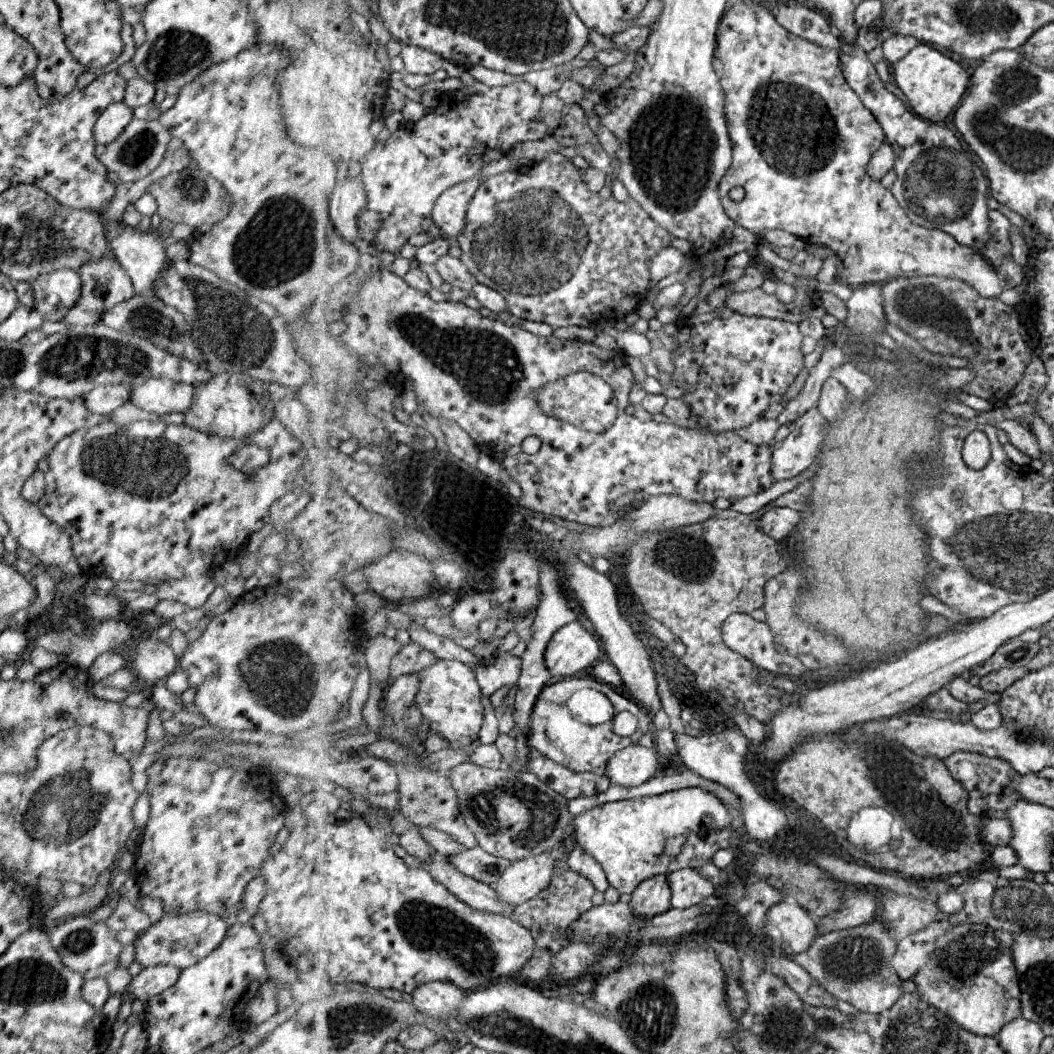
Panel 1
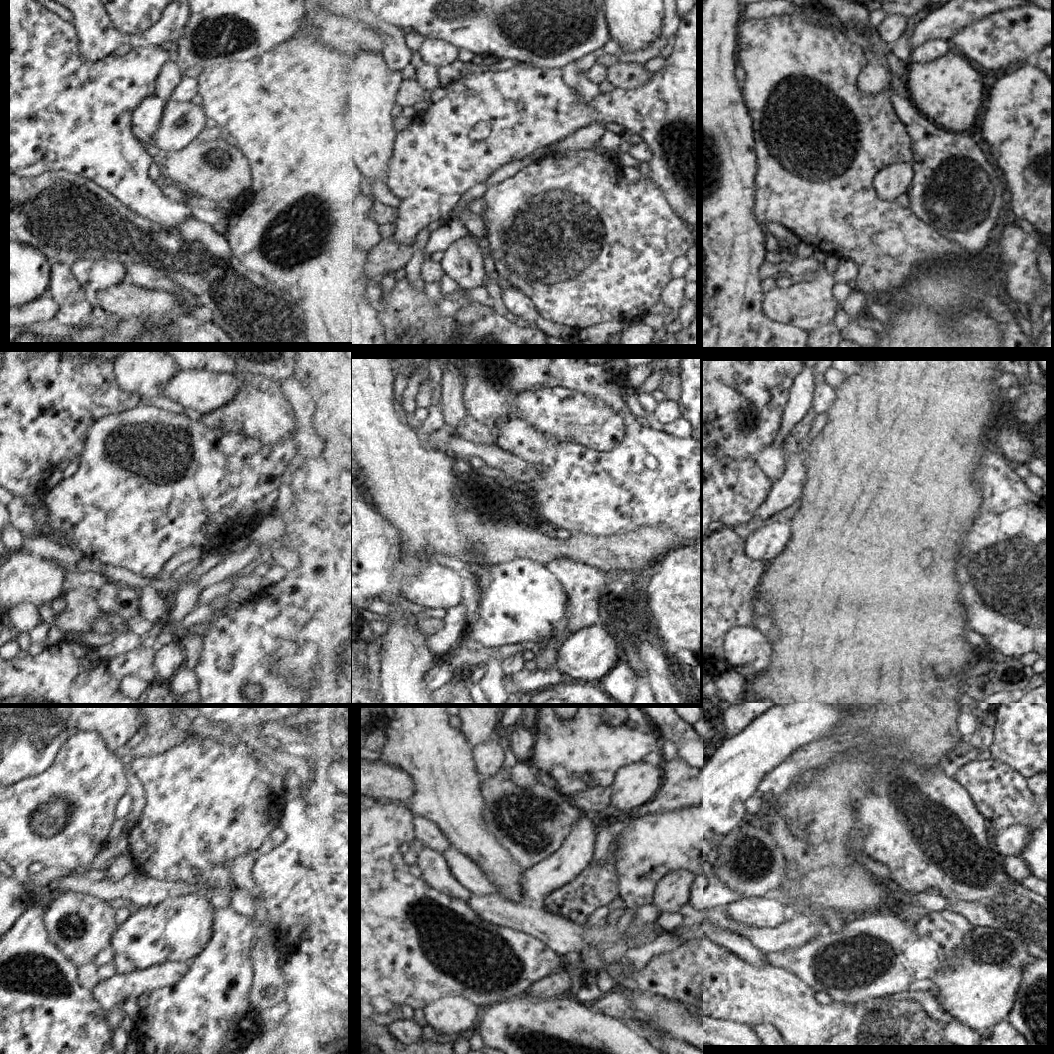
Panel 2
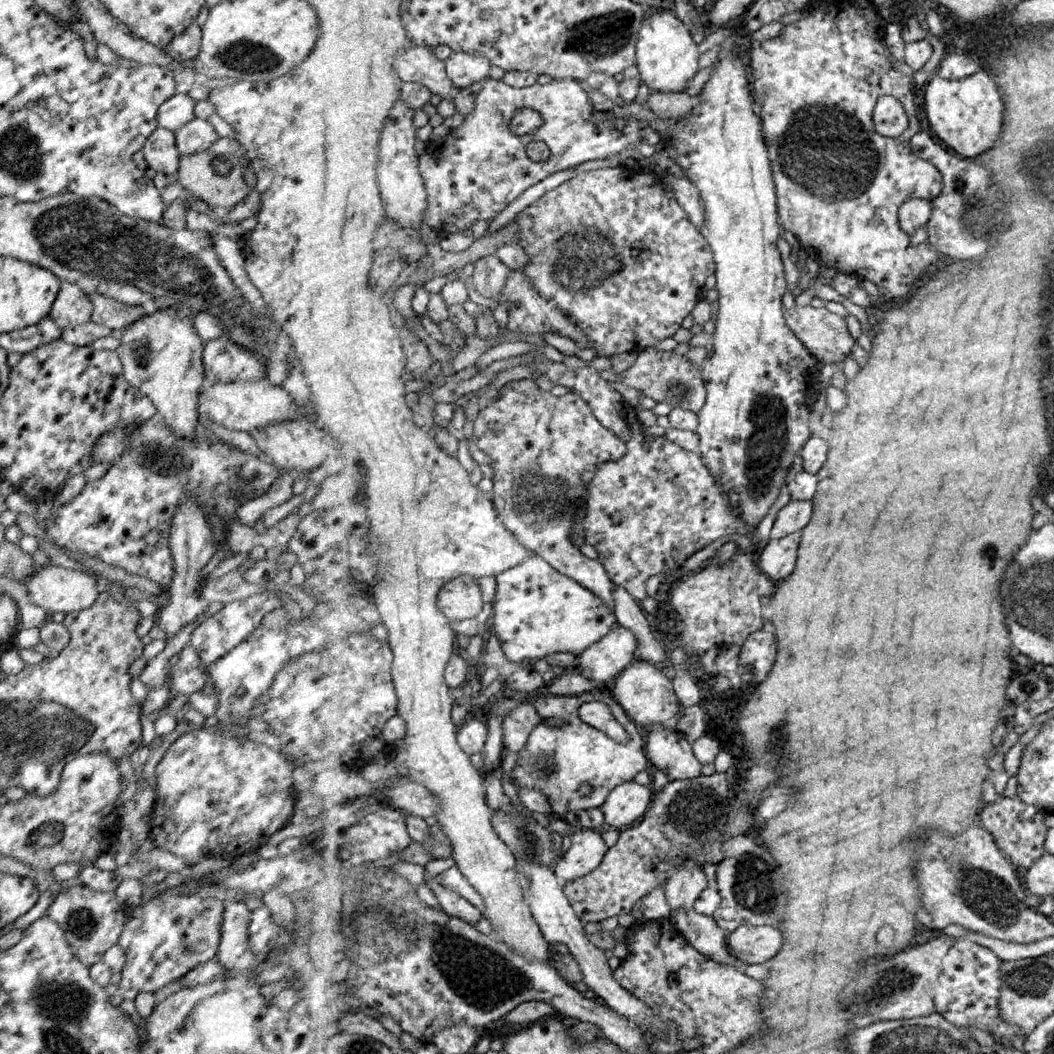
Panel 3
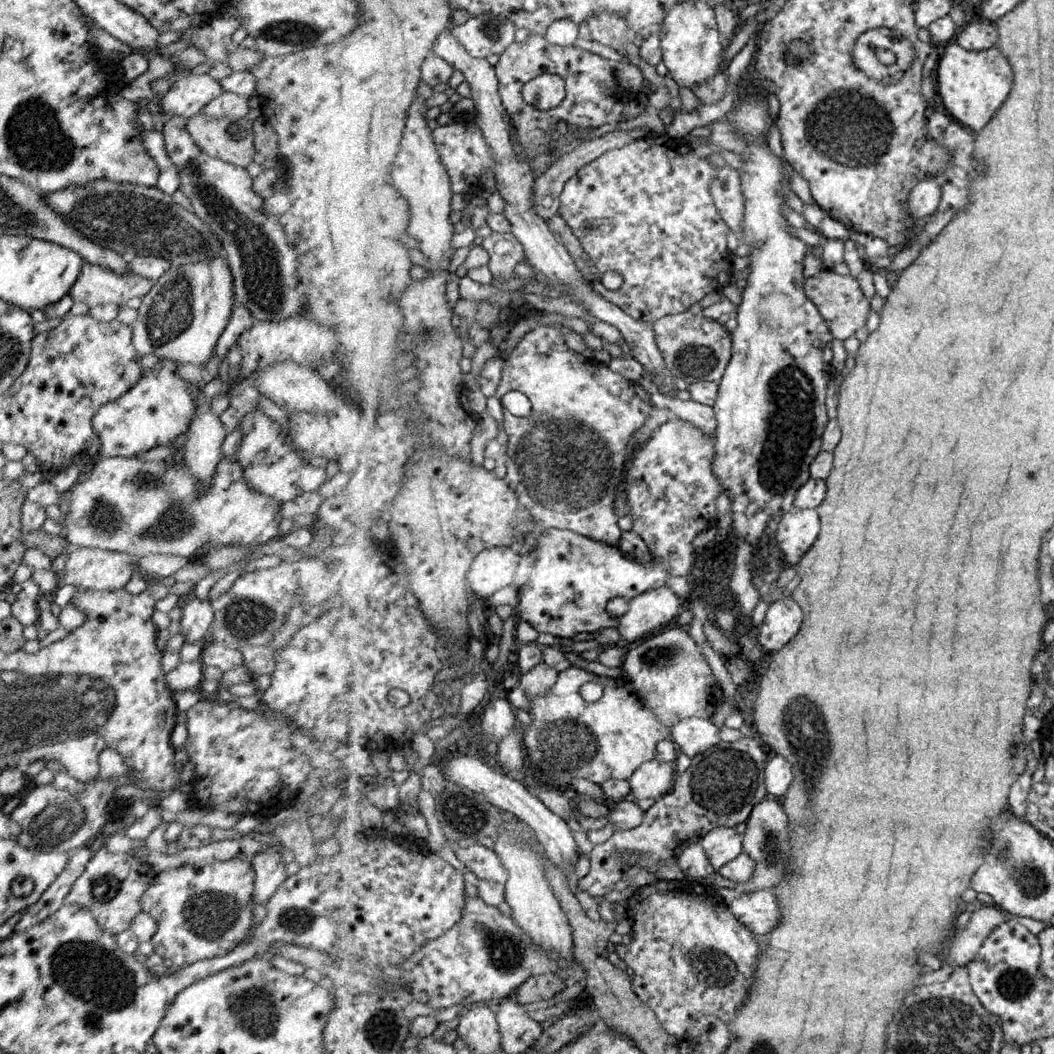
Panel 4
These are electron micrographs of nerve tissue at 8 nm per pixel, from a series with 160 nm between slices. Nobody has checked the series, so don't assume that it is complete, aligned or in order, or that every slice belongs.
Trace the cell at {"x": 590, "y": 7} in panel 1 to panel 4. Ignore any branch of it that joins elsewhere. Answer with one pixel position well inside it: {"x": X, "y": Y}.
{"x": 693, "y": 49}

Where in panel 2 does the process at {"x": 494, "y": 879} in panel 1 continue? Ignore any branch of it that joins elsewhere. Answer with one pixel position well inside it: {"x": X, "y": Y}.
{"x": 474, "y": 878}

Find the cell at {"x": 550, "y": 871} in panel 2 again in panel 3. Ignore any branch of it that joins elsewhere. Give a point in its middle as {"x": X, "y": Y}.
{"x": 588, "y": 849}

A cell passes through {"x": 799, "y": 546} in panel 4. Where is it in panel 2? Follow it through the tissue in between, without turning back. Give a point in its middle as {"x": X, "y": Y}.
{"x": 767, "y": 545}

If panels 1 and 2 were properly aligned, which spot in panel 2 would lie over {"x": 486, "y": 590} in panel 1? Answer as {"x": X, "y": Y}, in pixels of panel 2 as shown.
{"x": 493, "y": 598}

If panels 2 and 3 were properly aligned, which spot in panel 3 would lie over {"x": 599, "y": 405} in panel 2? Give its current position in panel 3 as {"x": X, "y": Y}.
{"x": 616, "y": 415}

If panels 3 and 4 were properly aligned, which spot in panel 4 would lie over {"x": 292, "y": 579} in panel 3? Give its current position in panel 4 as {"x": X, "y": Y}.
{"x": 312, "y": 553}

